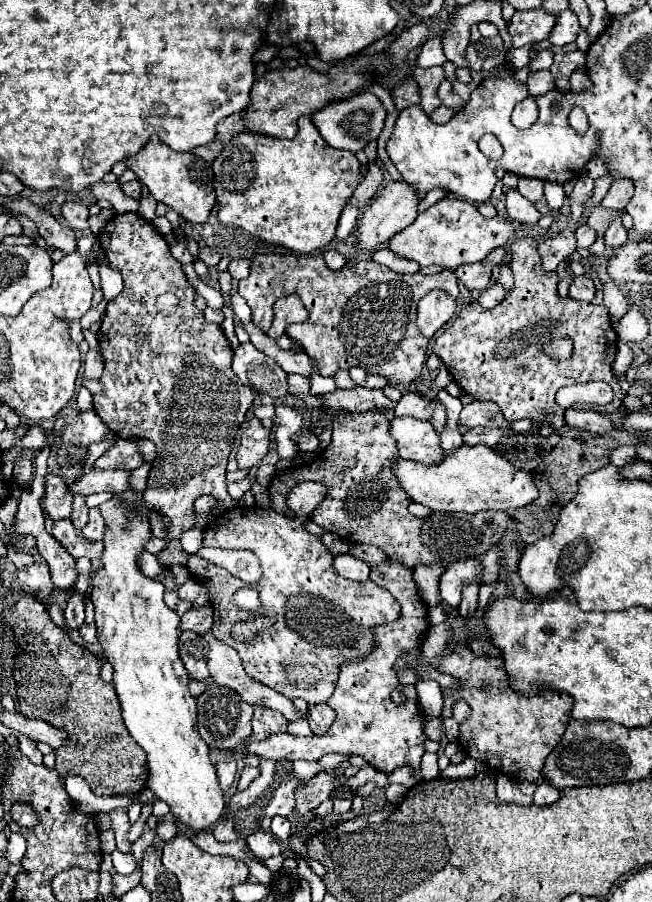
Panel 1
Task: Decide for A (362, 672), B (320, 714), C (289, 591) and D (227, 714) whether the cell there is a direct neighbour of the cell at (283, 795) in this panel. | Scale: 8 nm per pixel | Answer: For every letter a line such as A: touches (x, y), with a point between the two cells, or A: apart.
A: touches (275, 761)
B: apart
C: apart
D: apart

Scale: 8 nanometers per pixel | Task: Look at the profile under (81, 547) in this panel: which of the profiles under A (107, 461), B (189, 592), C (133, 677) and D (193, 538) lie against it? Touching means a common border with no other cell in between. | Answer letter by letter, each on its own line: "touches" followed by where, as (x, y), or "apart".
A: apart
B: apart
C: touches (104, 548)
D: apart

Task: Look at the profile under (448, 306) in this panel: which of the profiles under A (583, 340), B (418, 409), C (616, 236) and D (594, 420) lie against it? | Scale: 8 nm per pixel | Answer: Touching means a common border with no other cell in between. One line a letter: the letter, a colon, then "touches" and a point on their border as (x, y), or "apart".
A: touches (448, 321)
B: apart
C: apart
D: apart

